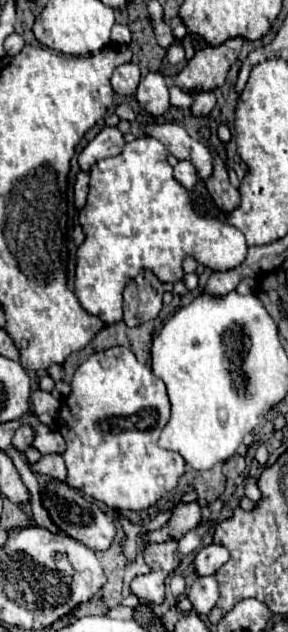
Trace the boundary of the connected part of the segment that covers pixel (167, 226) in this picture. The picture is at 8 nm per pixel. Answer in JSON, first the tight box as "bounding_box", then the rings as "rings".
{"bounding_box":[74,136,248,324],"rings":[[[142,136],[132,142],[126,142],[124,150],[118,156],[98,160],[90,170],[88,198],[78,214],[78,222],[86,238],[76,250],[74,286],[80,306],[88,314],[102,318],[106,324],[122,320],[122,290],[142,270],[154,272],[154,276],[160,282],[174,284],[184,276],[180,266],[186,256],[192,256],[196,258],[196,262],[218,272],[240,266],[247,256],[248,246],[244,234],[228,222],[210,216],[200,216],[190,202],[190,192],[174,178],[172,166],[166,158],[168,152],[162,142],[150,136]]]}

